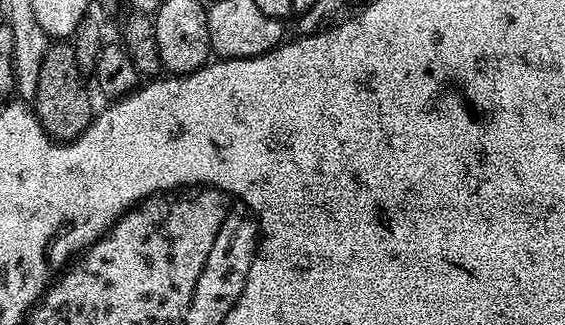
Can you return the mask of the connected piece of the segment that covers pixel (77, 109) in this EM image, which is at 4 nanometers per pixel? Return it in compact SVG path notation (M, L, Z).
M57 39L50 43L47 55L43 55L43 67L39 67L39 87L35 87L35 99L31 108L42 127L58 143L76 139L95 116L89 89L81 76L83 70L76 62L72 44L65 39Z

